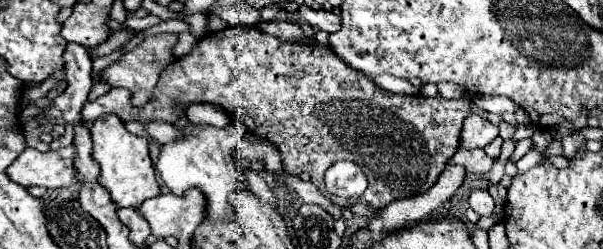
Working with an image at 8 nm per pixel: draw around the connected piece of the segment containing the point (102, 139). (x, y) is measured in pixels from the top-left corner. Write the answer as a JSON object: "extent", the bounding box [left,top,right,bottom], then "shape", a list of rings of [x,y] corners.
{"extent":[90,113,160,209],"shape":[[[114,113],[100,115],[94,121],[90,135],[92,135],[92,143],[94,143],[92,145],[92,159],[100,165],[98,183],[110,193],[112,201],[118,207],[138,209],[138,205],[144,199],[156,197],[160,193],[154,169],[152,169],[152,159],[148,155],[148,141],[128,133],[124,123],[120,121],[120,117],[116,117]]]}

